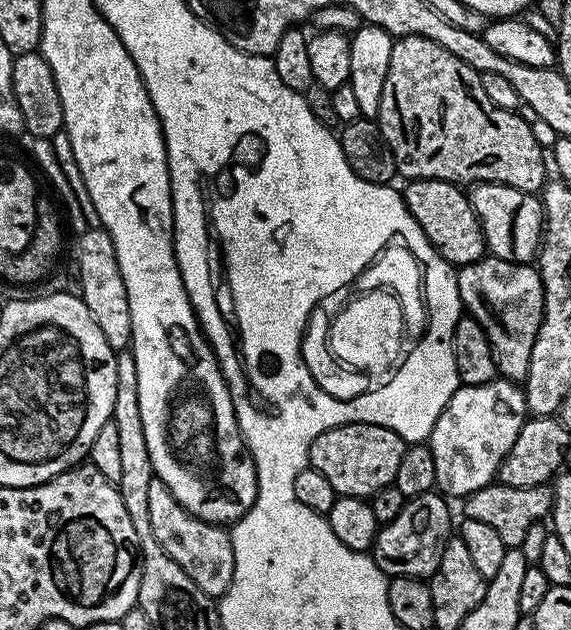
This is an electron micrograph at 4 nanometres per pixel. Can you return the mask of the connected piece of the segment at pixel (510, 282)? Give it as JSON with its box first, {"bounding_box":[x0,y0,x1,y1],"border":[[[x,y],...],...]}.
{"bounding_box":[456,257,544,379],"border":[[[485,257],[456,272],[463,310],[482,325],[494,353],[496,370],[505,379],[528,378],[530,353],[544,320],[544,286],[540,272],[527,263]]]}

